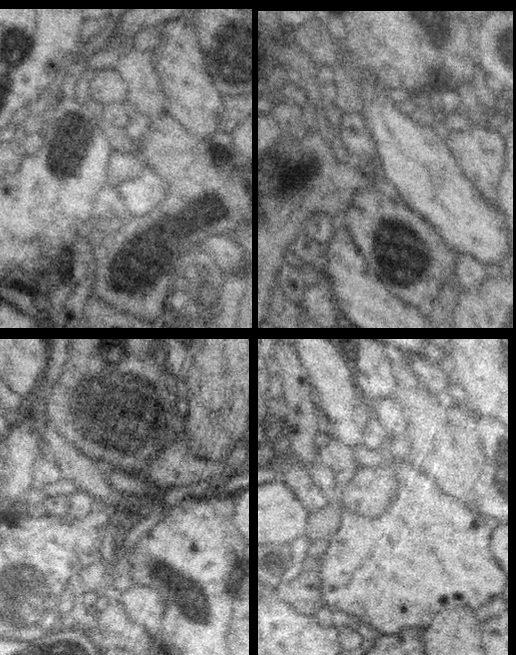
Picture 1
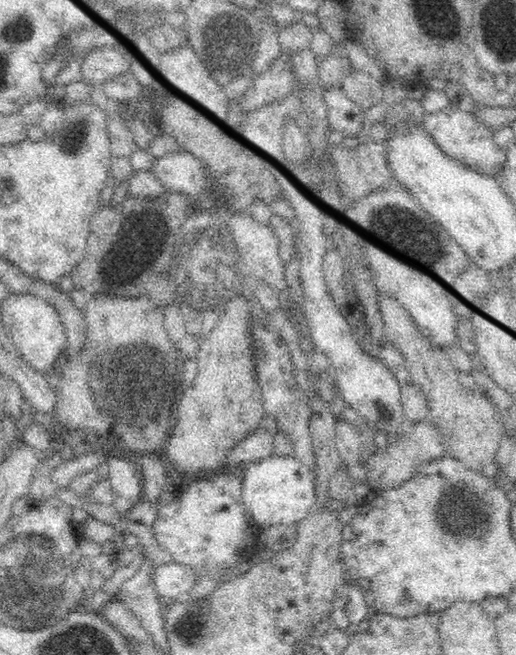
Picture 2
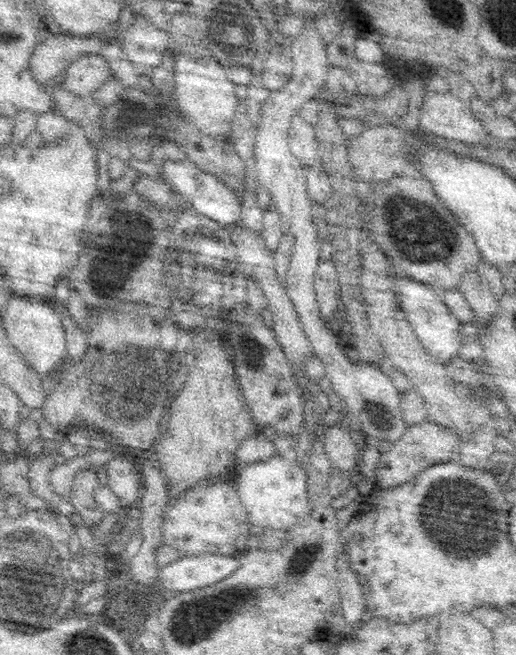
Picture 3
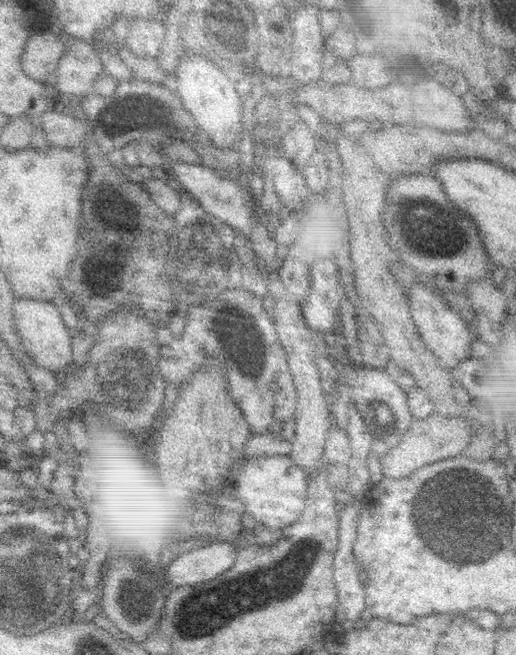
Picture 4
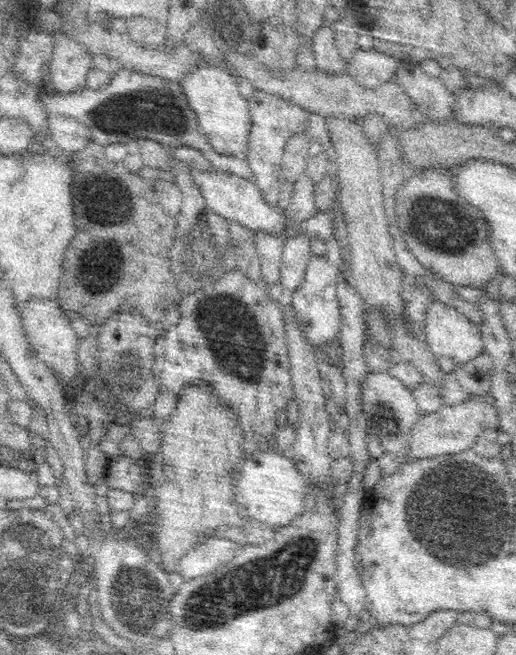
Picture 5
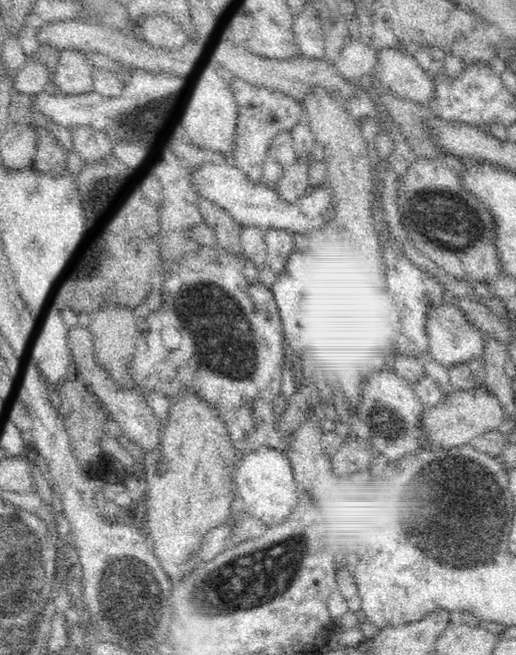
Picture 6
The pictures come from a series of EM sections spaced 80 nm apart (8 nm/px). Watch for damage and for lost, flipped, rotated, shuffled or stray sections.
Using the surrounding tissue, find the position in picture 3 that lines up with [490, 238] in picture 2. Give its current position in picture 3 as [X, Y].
[495, 231]

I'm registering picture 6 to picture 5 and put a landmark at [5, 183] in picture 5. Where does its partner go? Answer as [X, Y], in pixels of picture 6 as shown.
[19, 190]

